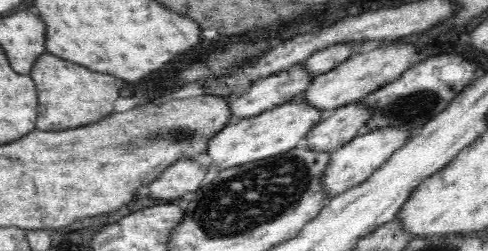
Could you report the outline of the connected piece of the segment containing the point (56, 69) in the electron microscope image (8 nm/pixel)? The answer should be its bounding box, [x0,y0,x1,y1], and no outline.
[30,54,118,130]

